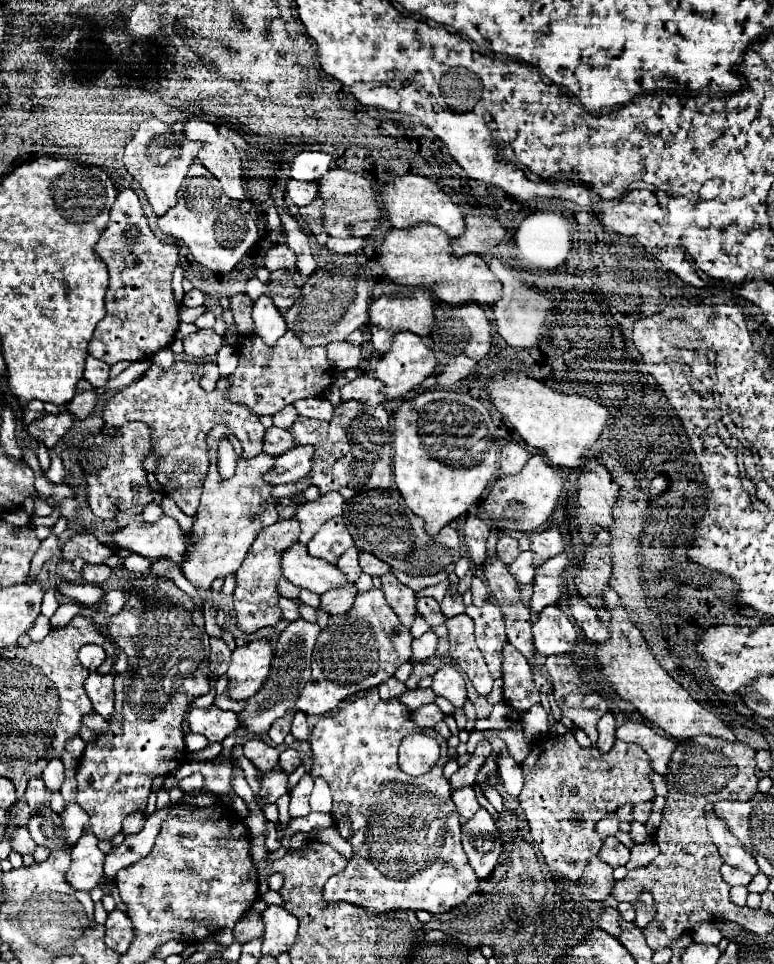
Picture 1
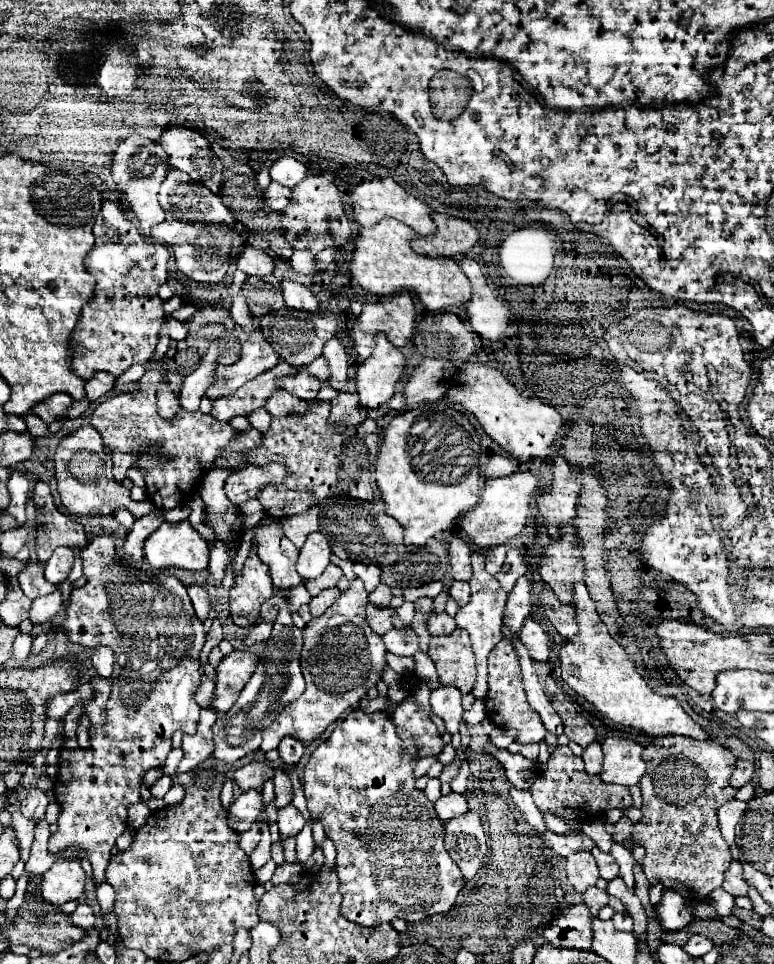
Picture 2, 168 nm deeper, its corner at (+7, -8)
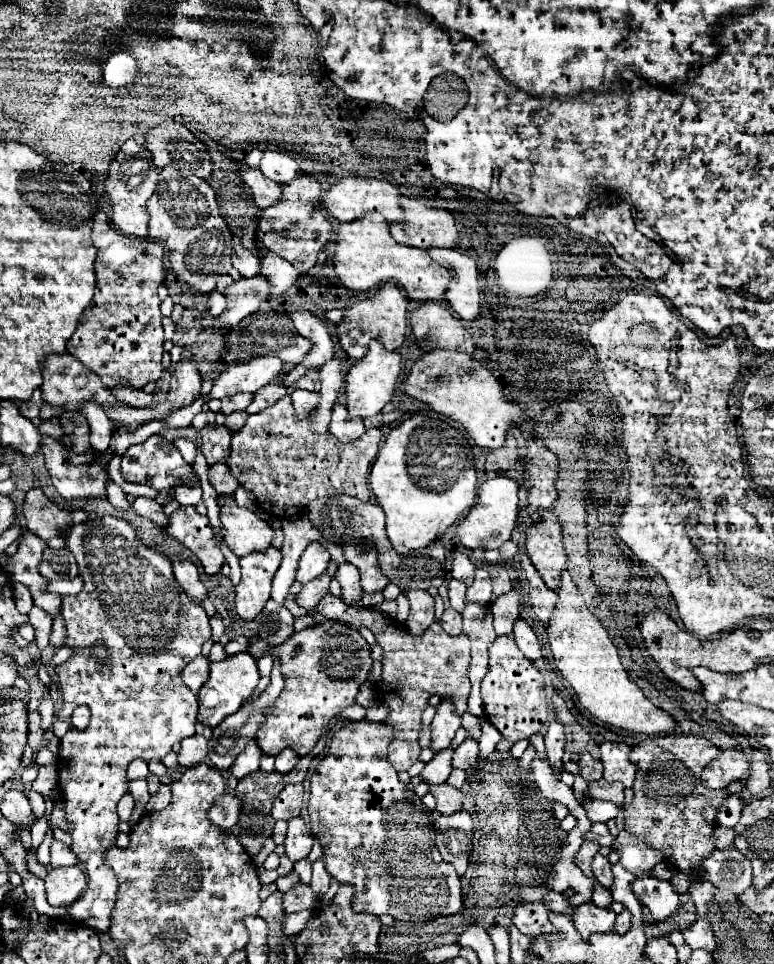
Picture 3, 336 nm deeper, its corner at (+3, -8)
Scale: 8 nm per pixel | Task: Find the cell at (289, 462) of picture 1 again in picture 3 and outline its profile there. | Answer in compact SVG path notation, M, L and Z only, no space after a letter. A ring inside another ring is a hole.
M214 464L210 466L210 474L208 474L210 484L214 486L214 490L218 494L234 494L238 490L238 482L234 478L234 474L228 470L226 464Z

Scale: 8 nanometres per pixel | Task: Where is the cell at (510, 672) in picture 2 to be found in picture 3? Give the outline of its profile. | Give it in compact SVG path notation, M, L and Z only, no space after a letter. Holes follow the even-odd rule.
M498 636L490 646L488 674L482 680L484 714L502 732L502 742L496 746L498 752L508 752L518 740L530 738L540 732L548 720L548 702L544 694L544 678L534 664L518 650L512 636Z

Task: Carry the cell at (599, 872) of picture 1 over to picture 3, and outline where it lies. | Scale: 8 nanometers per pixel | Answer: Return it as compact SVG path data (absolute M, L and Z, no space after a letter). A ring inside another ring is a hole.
M584 840L584 844L580 846L580 850L578 850L576 856L574 856L576 866L578 866L586 876L592 876L592 868L590 868L590 864L592 864L592 858L594 858L594 854L596 854L598 850L600 850L600 844L598 844L598 842Z

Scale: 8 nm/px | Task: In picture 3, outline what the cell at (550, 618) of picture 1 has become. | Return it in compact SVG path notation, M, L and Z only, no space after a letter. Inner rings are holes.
M518 620L514 624L514 638L516 638L516 644L526 658L530 658L530 660L540 660L542 658L540 640L526 620Z

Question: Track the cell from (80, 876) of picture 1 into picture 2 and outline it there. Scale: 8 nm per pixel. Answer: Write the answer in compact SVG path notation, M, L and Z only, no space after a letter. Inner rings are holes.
M58 860L42 876L40 894L44 900L62 906L70 900L78 900L84 892L86 874L80 866L80 860Z

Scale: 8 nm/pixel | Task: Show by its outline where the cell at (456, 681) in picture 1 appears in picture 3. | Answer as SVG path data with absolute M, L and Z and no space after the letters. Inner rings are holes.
M442 698L442 702L436 706L436 716L432 720L432 746L430 748L434 750L448 748L458 728L460 728L460 716L456 714L456 706L452 704L452 698Z

